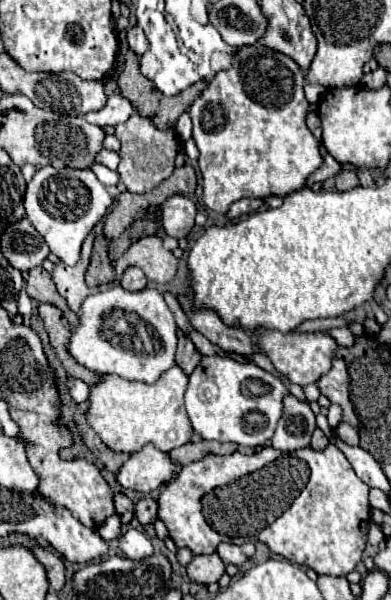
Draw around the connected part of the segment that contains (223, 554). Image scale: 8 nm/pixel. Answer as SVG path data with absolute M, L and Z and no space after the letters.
M222 542L218 546L218 556L222 558L224 564L236 564L236 566L240 566L244 560L248 560L248 558L254 556L254 544L246 542L246 544L236 546L236 544Z

